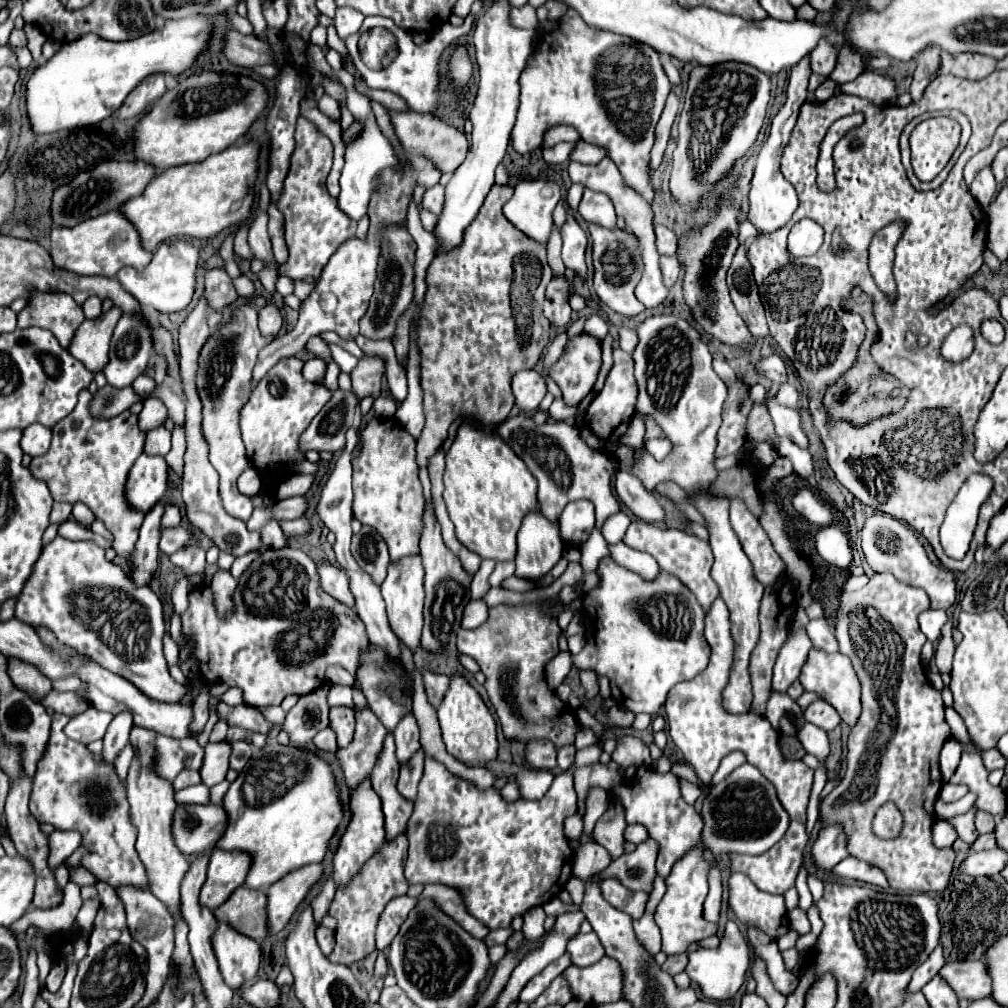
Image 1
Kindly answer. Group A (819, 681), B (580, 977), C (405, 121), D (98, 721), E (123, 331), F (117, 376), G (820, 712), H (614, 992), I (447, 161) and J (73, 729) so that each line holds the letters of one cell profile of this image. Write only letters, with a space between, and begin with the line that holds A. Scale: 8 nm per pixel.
A
B H
C I
D J
E F
G

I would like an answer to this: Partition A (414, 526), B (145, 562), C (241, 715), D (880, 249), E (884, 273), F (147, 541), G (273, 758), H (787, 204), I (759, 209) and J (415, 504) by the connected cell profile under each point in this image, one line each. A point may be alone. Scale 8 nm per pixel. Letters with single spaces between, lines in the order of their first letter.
A J
B F
C
D E
G
H I

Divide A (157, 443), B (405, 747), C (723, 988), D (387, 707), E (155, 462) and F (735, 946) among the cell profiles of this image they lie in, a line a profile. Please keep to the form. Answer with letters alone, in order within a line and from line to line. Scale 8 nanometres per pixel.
A
B
C F
D
E

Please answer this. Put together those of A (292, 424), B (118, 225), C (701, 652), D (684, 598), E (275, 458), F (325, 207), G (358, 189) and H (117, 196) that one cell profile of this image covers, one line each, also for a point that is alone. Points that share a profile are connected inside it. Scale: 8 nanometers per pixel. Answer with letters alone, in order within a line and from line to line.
A E
B
C D
F
G
H

